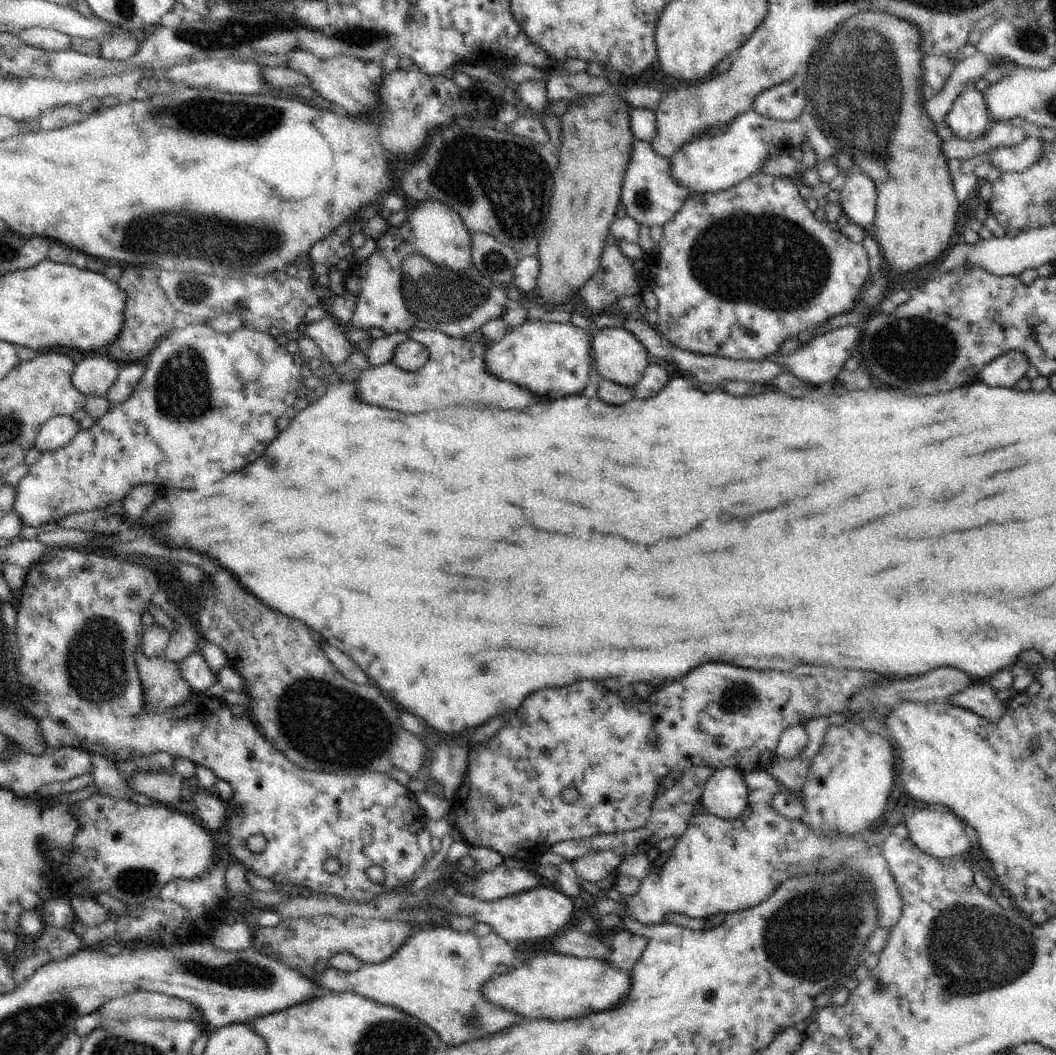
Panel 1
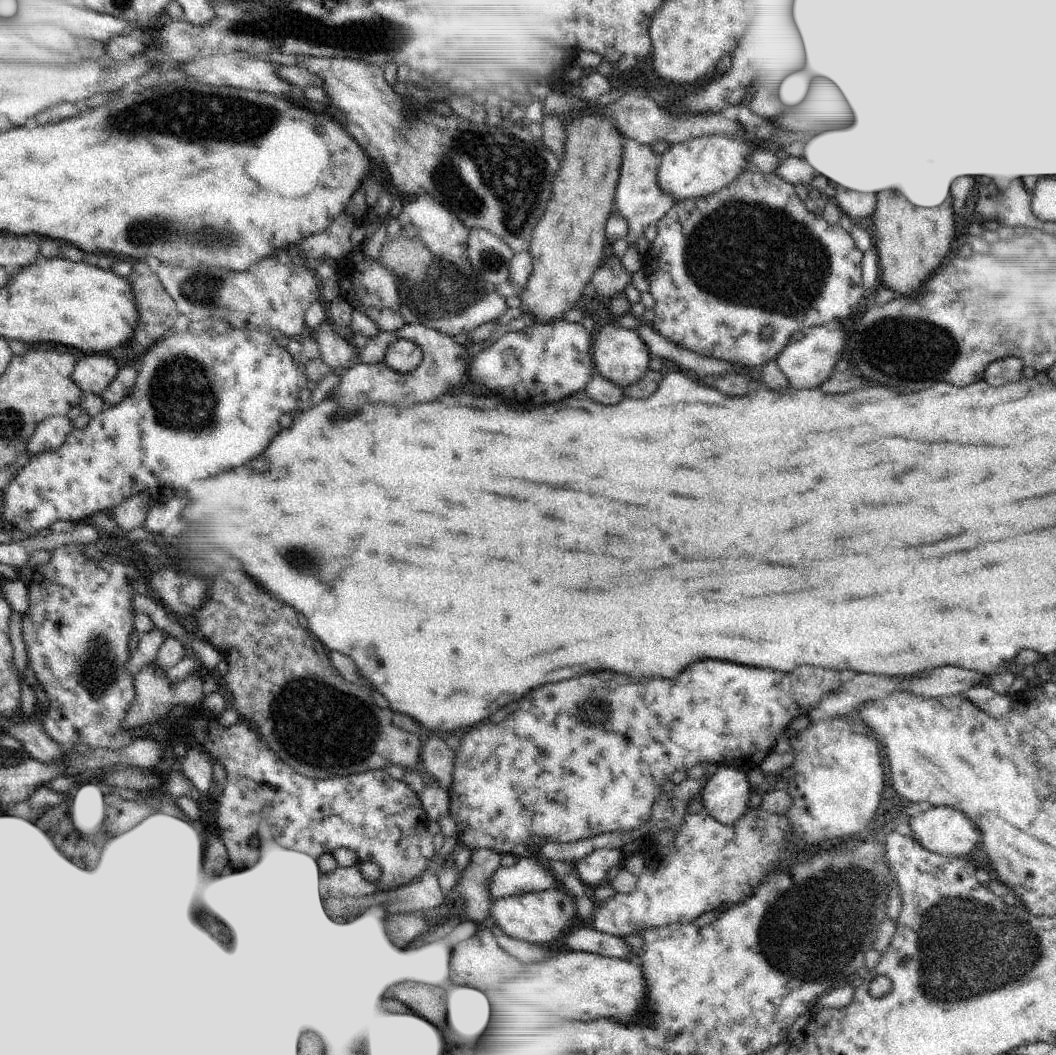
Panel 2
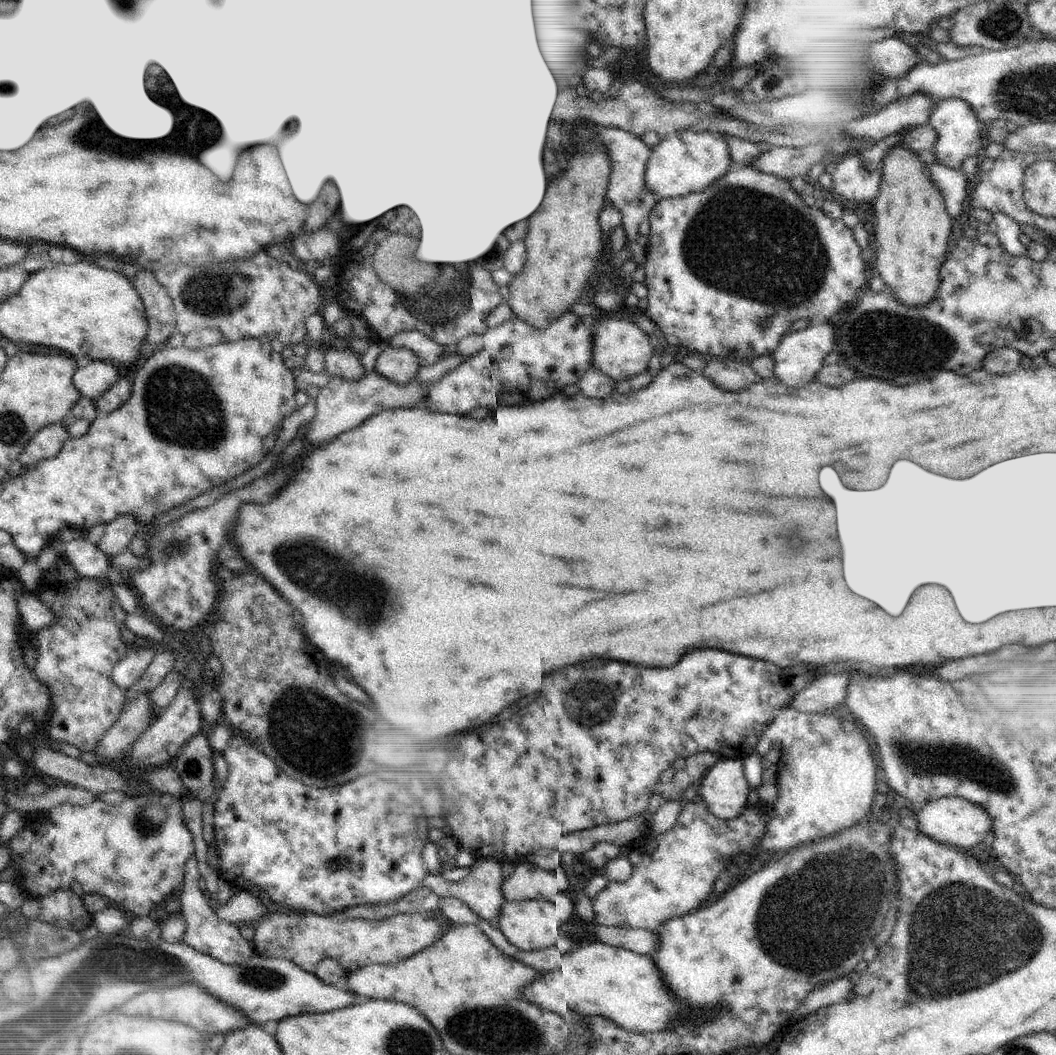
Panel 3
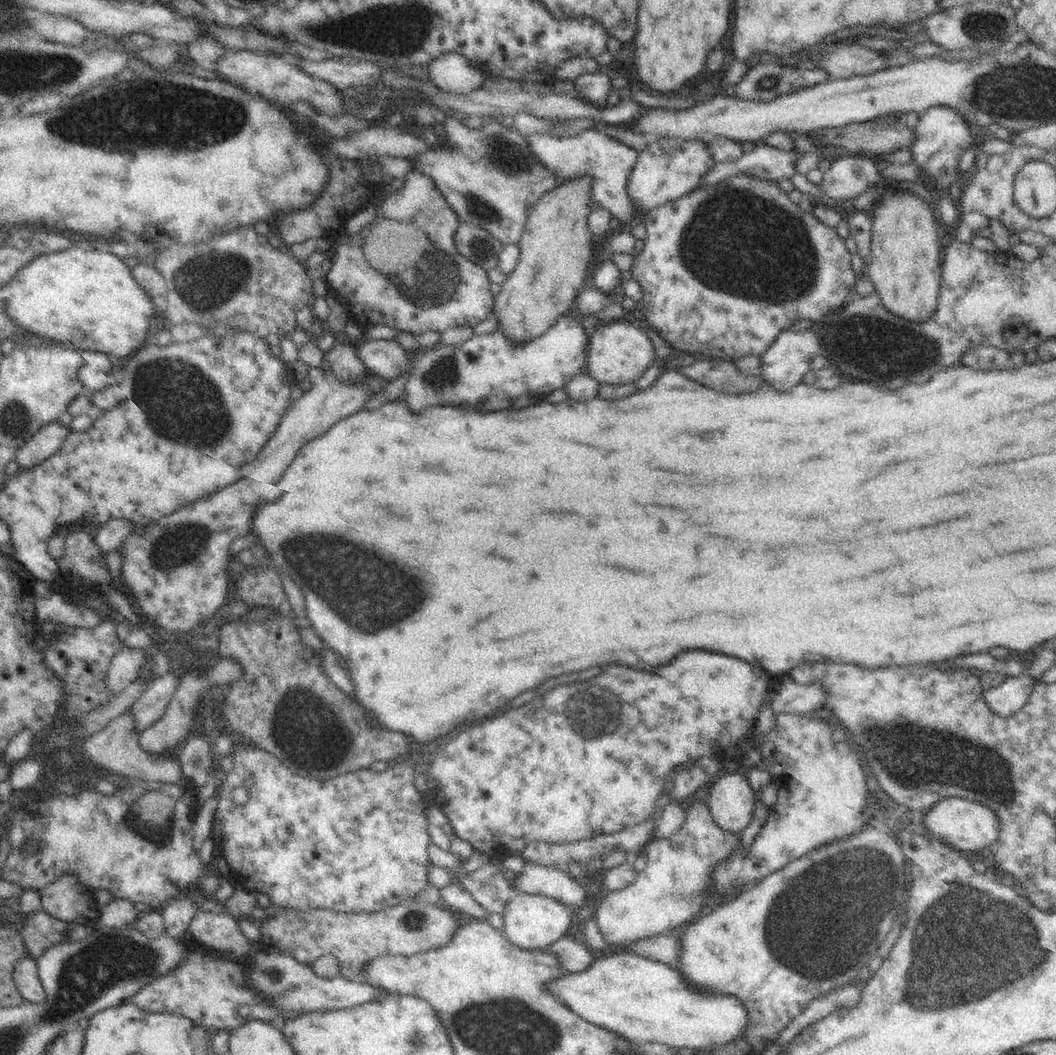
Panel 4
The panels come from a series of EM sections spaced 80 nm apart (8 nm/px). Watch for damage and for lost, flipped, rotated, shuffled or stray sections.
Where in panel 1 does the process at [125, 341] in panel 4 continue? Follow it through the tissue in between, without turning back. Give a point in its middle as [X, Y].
[55, 305]

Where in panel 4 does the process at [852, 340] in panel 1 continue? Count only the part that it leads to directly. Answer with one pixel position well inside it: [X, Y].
[784, 364]

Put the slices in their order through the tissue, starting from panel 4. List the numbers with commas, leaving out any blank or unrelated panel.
4, 3, 2, 1

